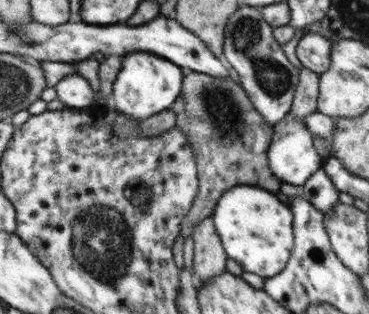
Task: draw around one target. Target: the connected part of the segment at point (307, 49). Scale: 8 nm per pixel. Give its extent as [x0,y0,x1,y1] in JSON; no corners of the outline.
[296,33,333,76]

